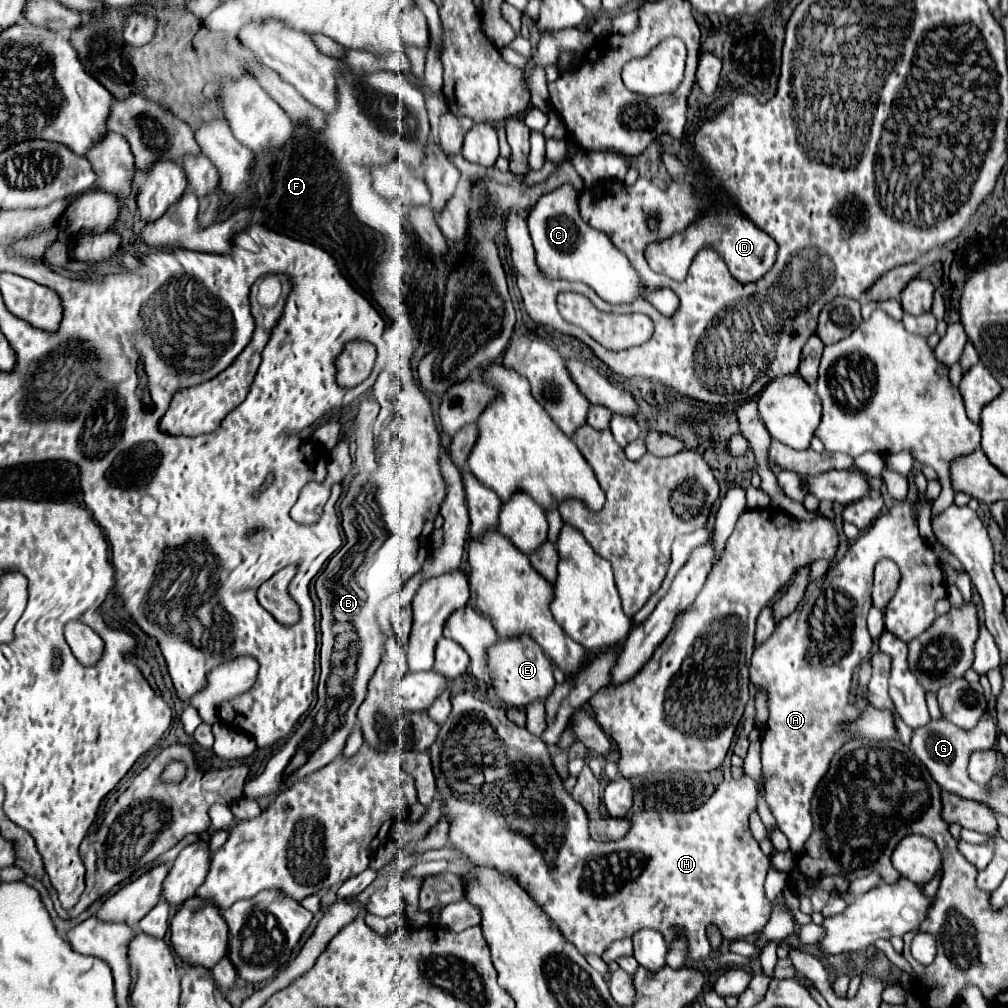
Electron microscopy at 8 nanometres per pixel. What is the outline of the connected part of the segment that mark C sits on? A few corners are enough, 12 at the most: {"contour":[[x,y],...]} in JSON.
{"contour":[[578,191],[542,195],[528,215],[536,261],[611,304],[642,297],[664,315],[678,297],[646,291],[610,237],[582,221]]}

